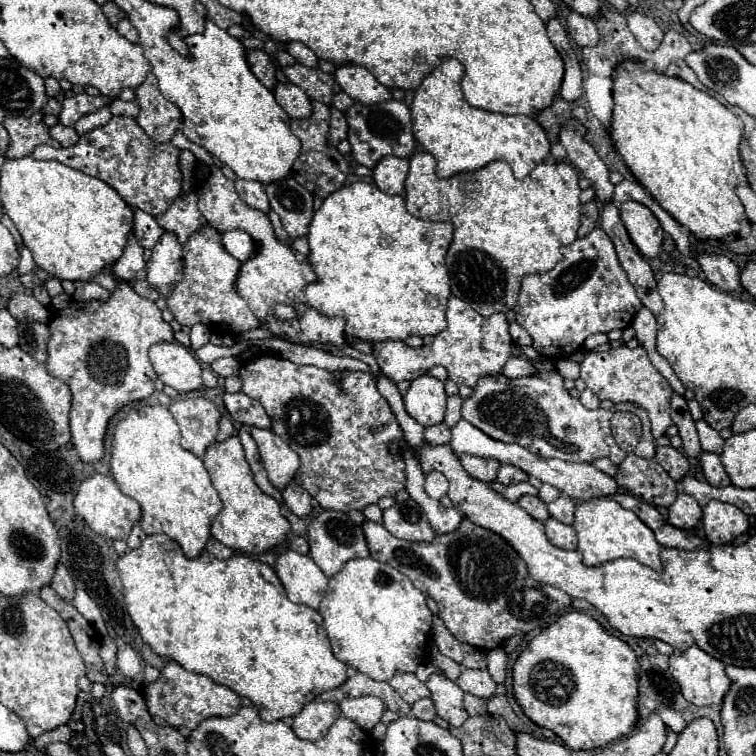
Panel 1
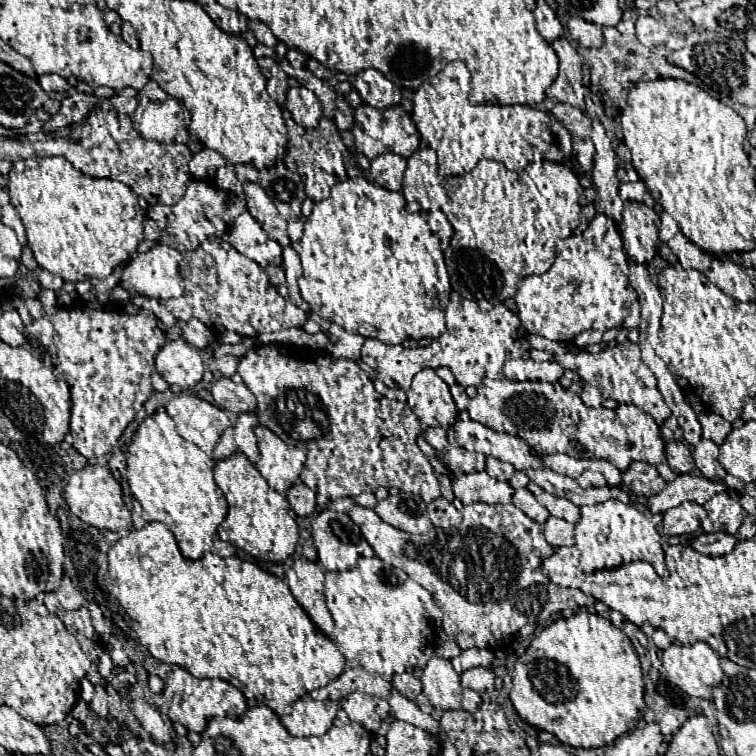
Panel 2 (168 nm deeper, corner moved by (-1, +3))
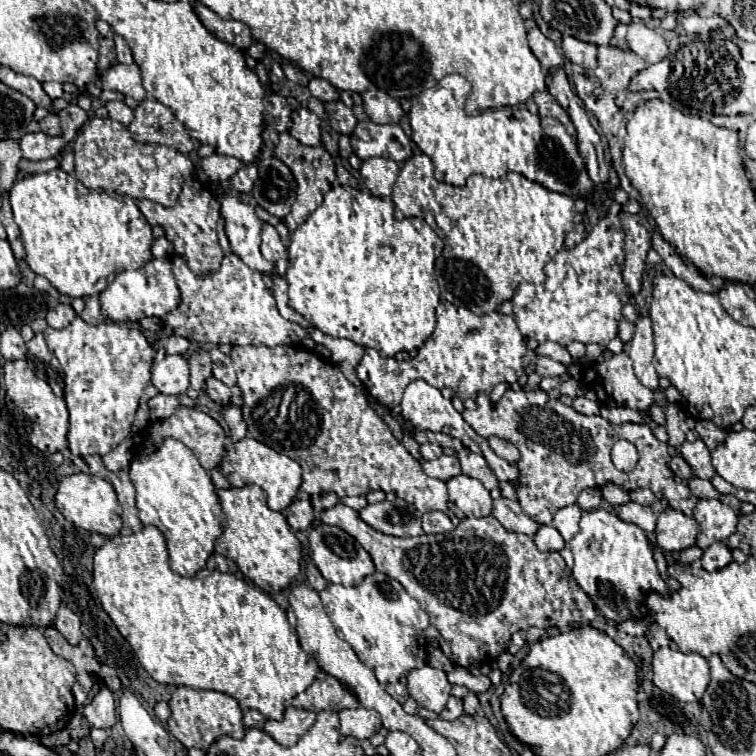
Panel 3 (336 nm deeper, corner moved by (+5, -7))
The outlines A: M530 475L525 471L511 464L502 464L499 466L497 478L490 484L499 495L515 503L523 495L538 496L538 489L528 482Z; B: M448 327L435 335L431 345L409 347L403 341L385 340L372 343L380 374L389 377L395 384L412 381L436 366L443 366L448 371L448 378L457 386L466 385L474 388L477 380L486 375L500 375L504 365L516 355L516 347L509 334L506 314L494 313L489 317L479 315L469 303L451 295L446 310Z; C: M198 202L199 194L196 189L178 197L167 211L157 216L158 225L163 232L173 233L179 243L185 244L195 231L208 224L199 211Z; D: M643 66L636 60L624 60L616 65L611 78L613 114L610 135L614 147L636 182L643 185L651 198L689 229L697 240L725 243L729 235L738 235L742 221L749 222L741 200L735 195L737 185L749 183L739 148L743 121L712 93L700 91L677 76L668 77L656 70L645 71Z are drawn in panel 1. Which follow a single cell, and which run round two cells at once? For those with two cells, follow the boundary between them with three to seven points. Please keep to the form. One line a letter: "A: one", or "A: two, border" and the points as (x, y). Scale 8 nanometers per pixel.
A: two, border (496, 480), (508, 485), (527, 481)
B: one
C: one
D: one

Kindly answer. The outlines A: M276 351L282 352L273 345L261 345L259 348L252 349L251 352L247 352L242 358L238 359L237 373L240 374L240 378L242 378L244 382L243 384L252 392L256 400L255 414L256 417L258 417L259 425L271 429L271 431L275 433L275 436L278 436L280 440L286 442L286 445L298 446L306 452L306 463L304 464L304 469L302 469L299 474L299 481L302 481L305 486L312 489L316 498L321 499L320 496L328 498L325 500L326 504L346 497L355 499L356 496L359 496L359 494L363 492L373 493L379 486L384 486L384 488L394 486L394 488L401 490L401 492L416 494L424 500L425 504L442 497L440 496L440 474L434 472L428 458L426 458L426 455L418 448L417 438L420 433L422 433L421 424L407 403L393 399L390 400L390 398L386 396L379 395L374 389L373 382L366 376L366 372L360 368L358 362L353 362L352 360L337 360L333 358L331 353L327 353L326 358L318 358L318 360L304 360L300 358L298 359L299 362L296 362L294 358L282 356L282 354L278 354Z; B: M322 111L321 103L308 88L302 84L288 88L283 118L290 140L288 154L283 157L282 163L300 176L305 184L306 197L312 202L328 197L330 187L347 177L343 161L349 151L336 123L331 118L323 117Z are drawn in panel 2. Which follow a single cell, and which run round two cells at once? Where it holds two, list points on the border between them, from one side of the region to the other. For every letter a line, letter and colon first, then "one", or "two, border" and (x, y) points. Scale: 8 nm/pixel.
A: one
B: two, border (284, 112), (308, 128), (314, 127), (322, 116)

